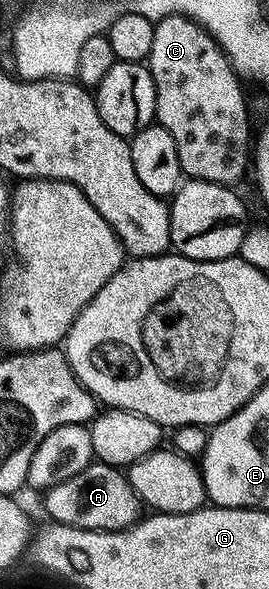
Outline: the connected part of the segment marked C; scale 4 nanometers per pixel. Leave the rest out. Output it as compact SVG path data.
M167 16L155 25L153 50L149 50L145 63L153 74L157 90L155 120L165 130L169 130L169 134L173 134L173 142L177 142L180 173L193 180L238 185L238 180L249 172L249 161L253 156L253 128L251 132L247 100L243 97L244 85L231 69L231 63L219 44L200 24L189 17Z

